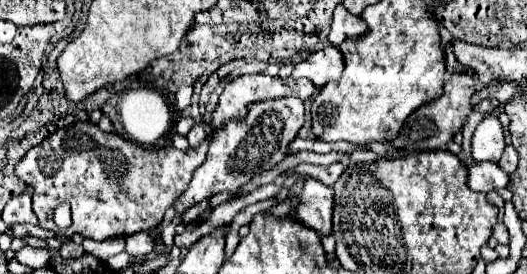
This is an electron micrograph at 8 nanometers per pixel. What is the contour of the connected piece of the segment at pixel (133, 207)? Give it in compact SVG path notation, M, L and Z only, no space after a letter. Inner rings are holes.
M78 121L70 127L58 129L52 133L52 137L44 139L38 147L32 147L24 159L16 167L16 175L26 181L32 189L32 207L34 213L40 219L40 227L46 227L58 235L72 237L74 233L80 233L84 237L92 239L108 239L108 237L126 237L134 235L138 231L154 229L160 225L166 209L184 193L188 187L192 173L200 163L206 159L210 137L204 139L204 143L198 149L188 149L188 151L178 151L178 149L144 149L132 141L122 139L116 133L104 133L98 129L98 125L90 121ZM60 203L70 203L72 209L72 225L68 229L60 229L52 213Z

